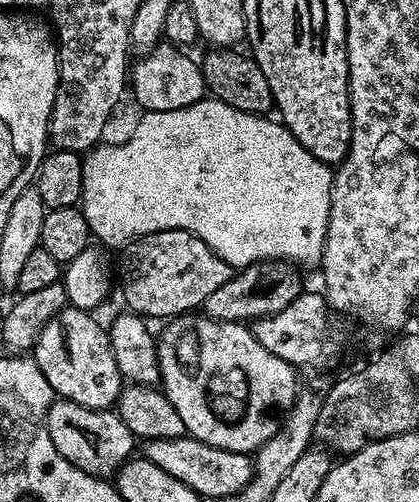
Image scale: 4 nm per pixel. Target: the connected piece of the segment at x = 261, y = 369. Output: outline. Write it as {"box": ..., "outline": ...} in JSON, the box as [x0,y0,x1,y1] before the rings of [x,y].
{"box":[157,312,299,455],"outline":[[[190,312],[166,321],[164,326],[165,331],[159,334],[157,338],[157,355],[159,356],[159,368],[161,369],[160,385],[171,400],[171,404],[175,404],[175,412],[179,412],[179,416],[183,416],[183,424],[188,437],[203,440],[215,448],[223,448],[231,452],[248,455],[252,455],[264,442],[271,440],[271,436],[275,436],[275,432],[284,422],[285,415],[288,414],[299,393],[299,387],[297,387],[298,371],[294,366],[287,360],[279,360],[279,356],[273,355],[272,352],[267,352],[267,348],[263,348],[263,344],[259,344],[259,340],[253,334],[252,329],[248,325],[239,322],[220,322],[214,318],[206,318],[200,313]]]}

